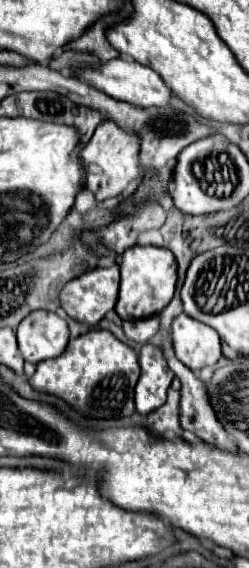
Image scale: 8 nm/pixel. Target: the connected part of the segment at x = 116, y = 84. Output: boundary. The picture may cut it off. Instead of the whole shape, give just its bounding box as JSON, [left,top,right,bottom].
[78,59,172,109]

